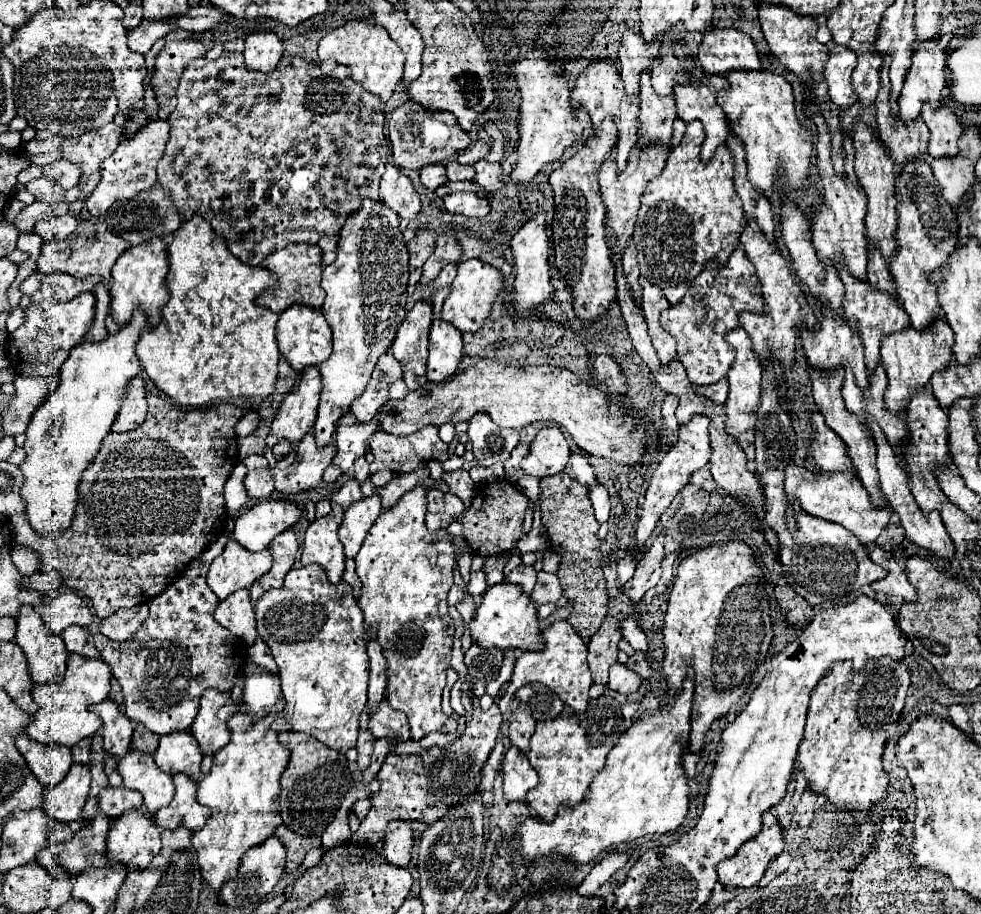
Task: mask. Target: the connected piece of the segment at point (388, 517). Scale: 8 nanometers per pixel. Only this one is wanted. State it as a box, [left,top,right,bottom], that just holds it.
[355,485,457,741]

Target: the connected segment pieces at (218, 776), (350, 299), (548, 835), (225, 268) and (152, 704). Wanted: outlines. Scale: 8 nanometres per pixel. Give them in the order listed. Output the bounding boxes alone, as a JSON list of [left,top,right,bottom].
[[191,713,289,891],[315,201,407,447],[515,677,693,867],[135,215,279,407],[93,535,241,735]]

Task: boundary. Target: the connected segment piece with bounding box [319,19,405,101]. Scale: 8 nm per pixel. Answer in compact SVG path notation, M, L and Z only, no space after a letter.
M361 19L347 21L345 25L327 33L319 41L319 59L321 61L333 59L341 65L351 67L353 81L361 83L369 93L375 93L383 101L387 101L393 95L395 85L403 79L405 61L403 61L401 49L395 45L395 41L391 41L391 37L387 35L387 31L383 27L373 25L369 21L361 21Z

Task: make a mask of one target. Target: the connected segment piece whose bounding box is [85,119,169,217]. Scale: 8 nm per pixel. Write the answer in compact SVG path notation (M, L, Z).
M153 119L145 123L133 137L121 137L119 147L111 157L107 157L100 166L101 181L91 193L89 201L85 201L85 207L89 209L91 217L101 217L113 201L135 197L139 191L149 189L157 181L155 167L159 159L163 157L165 145L169 141L169 123L161 119Z

